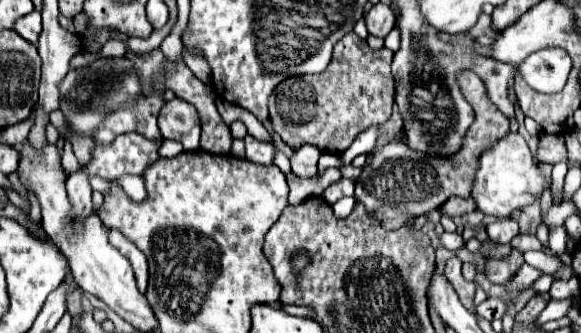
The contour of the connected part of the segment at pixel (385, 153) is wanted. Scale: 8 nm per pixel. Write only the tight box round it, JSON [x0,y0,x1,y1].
[355,70,509,228]

